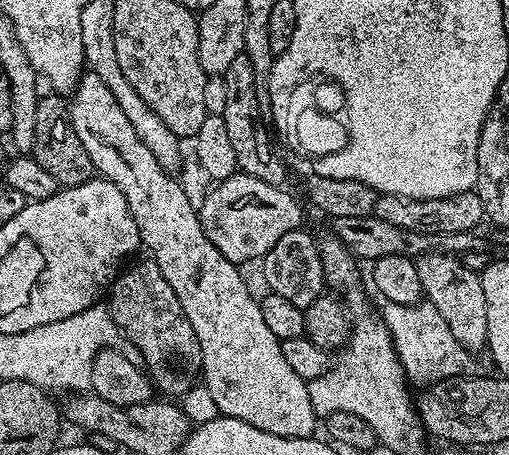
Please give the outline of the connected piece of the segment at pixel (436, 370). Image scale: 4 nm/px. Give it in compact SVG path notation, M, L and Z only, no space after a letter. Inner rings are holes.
M420 301L411 305L397 305L384 302L382 304L381 318L383 324L391 334L391 340L395 346L395 352L403 366L408 380L412 384L430 385L439 383L442 379L453 379L451 371L458 371L461 377L466 376L471 367L472 352L449 333L449 325L445 325L445 317L437 313L432 303Z

